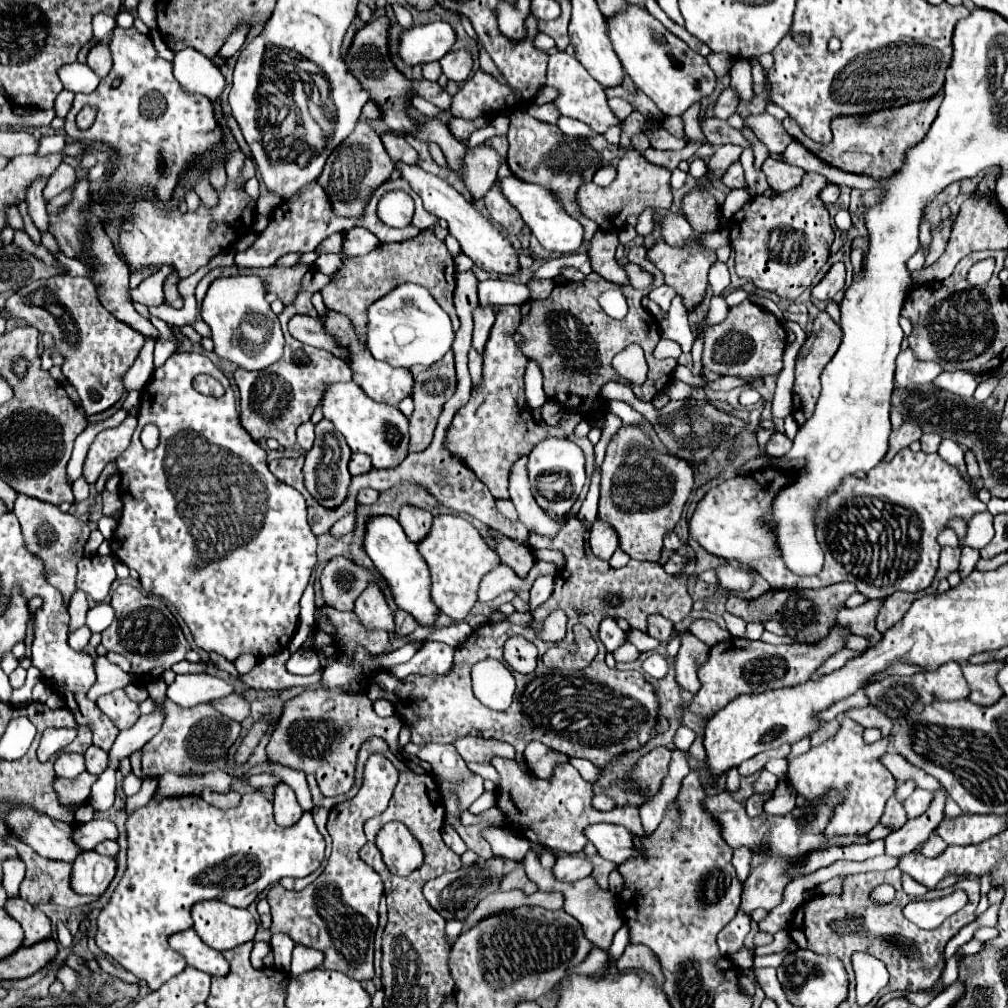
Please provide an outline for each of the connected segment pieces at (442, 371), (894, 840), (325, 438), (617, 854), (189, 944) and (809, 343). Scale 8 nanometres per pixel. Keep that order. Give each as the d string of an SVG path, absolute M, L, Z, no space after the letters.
M449 351L441 361L437 361L435 365L427 367L427 369L419 369L417 365L411 367L413 379L415 379L415 387L413 387L413 401L415 401L415 413L409 419L409 433L411 433L411 443L409 443L409 451L417 453L417 451L425 451L433 439L433 431L437 425L437 419L441 415L441 407L443 403L453 395L455 391L455 363L453 363L453 351Z
M939 789L935 793L931 807L921 817L907 821L901 829L897 829L885 839L885 855L899 857L901 853L911 853L919 843L927 841L931 831L943 819L943 805L945 805L945 789Z
M321 419L315 425L315 445L305 455L303 475L305 475L307 491L325 509L337 509L337 505L343 505L345 497L349 497L349 483L351 483L351 473L347 471L349 457L351 457L351 449L345 437L335 429L335 425L329 419Z
M595 823L585 829L587 839L597 847L597 853L613 861L615 865L621 865L633 857L637 857L637 843L635 835L629 833L629 829L621 825L611 825L611 823Z
M187 929L187 931L171 935L169 945L185 957L187 965L191 965L199 971L205 971L205 973L217 975L217 977L223 977L229 973L227 959L219 951L205 945L201 941L201 937L195 933L195 929Z
M821 311L817 315L817 319L813 321L813 331L809 335L809 339L803 343L803 347L799 349L797 355L797 367L795 367L795 387L793 387L793 419L801 425L805 425L805 421L813 415L817 397L821 393L821 369L833 359L833 353L837 353L839 343L841 343L841 327L829 317L829 313Z

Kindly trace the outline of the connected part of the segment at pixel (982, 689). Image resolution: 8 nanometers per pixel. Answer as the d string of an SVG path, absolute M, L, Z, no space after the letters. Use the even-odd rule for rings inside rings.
M987 661L981 665L961 665L963 675L971 687L969 701L977 705L993 705L1003 697L1003 689L997 685L997 669L1005 661Z

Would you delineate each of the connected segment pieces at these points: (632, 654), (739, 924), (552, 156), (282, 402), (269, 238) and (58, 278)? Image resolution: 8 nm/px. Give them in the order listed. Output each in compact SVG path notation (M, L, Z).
M627 641L627 643L625 643L625 647L623 647L623 649L619 647L613 655L615 655L615 659L617 659L617 661L627 661L627 663L629 663L629 661L635 661L641 653L637 651L637 647L635 647L635 645L631 645L631 643Z
M737 913L737 917L719 933L719 949L725 957L731 957L739 947L743 947L749 933L749 921L747 913Z
M521 111L513 113L513 125L509 125L507 137L509 137L507 163L513 169L513 175L517 175L521 181L539 183L539 185L555 191L561 197L565 211L583 225L585 241L589 241L593 237L593 233L597 231L597 225L593 225L593 221L583 217L583 213L581 213L581 209L577 209L577 201L573 201L573 197L577 197L577 189L583 183L591 181L593 173L599 167L609 165L617 157L619 145L613 147L611 143L607 143L607 139L603 135L569 137L569 135L561 133L557 129L557 125L541 123L541 121L533 119L529 113L521 113Z
M315 267L305 275L305 281L301 285L301 293L297 295L297 301L293 305L287 305L285 311L279 315L281 329L285 335L285 353L277 363L269 365L263 371L247 371L241 367L235 371L235 381L241 391L241 425L247 429L247 433L251 435L253 441L273 437L279 441L279 445L283 445L285 449L291 449L295 445L295 429L301 423L311 419L315 407L321 403L325 389L333 383L351 379L351 369L345 361L333 357L327 351L299 343L287 331L289 319L297 313L309 313L311 317L317 317L311 297L315 291L321 291L333 279L335 279L335 275L323 275Z
M319 179L311 181L309 185L305 185L305 189L301 189L301 193L297 193L297 197L287 197L281 201L281 205L273 211L271 215L271 223L269 227L259 235L259 239L255 241L255 245L243 253L235 255L235 265L239 267L271 267L275 265L275 261L291 251L315 251L317 245L323 241L323 237L329 237L333 233L341 233L341 231L349 231L353 227L365 227L369 229L373 235L379 237L379 221L375 215L377 209L377 201L387 193L387 191L395 191L395 189L403 189L405 193L409 193L413 197L413 201L417 203L419 209L423 209L421 199L415 195L415 191L409 187L409 183L405 179L397 179L397 181L385 181L381 187L375 189L371 201L365 205L361 217L339 217L335 215L335 211L331 209L331 201L325 193L325 189L321 189Z
M55 275L35 281L7 299L5 315L35 325L41 333L51 333L55 349L65 357L63 375L77 389L85 415L103 413L125 393L123 375L137 359L145 339L129 325L117 321L97 299L89 277Z

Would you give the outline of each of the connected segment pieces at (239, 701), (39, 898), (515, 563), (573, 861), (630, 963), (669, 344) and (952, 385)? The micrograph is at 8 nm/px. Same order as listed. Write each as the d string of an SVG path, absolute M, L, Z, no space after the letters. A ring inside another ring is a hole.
M237 693L223 697L223 699L215 699L211 703L213 703L215 709L221 709L223 715L227 715L229 719L239 721L239 723L249 715L249 701L243 695L237 695Z
M13 841L13 847L17 847L17 853L19 853L21 861L27 865L27 873L25 873L25 879L21 883L21 893L19 893L21 899L29 901L31 905L55 903L55 905L61 905L61 907L81 907L81 905L87 905L87 903L99 899L99 897L73 893L73 889L69 885L69 881L71 881L71 865L69 863L43 859L39 853L33 853L33 849L29 849L29 845L25 845L23 841L21 843Z
M491 531L491 537L495 539L493 551L499 555L501 565L509 565L521 579L527 577L531 567L535 565L535 555L533 549L525 543L513 541L511 537L505 537L497 531Z
M563 855L557 859L553 871L555 871L555 877L561 881L577 881L577 879L585 879L591 875L593 863L585 857L581 859L575 855Z
M627 945L623 957L617 961L617 969L619 971L627 971L627 969L647 971L649 975L655 977L655 985L657 987L663 985L661 965L659 965L657 957L653 953L649 953L649 949L645 945Z
M661 339L659 341L659 345L657 345L657 357L659 359L667 359L667 357L679 357L681 355L681 347L675 343L675 341L671 341L671 339Z
M953 371L953 373L941 373L933 385L949 391L949 393L955 393L959 397L971 397L975 387L977 387L977 381L969 375L969 373L961 373L961 371Z

